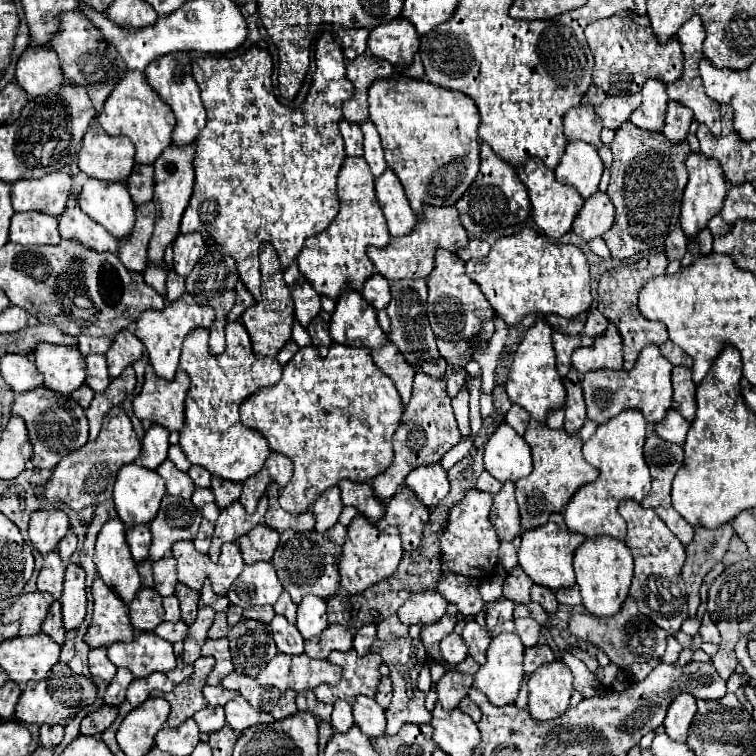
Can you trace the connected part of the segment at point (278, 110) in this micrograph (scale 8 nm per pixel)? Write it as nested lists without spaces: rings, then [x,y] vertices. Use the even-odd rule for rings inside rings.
[[[324,33],[316,43],[316,73],[310,93],[300,109],[290,109],[278,103],[272,85],[272,57],[266,49],[252,47],[244,55],[222,57],[214,61],[198,59],[194,61],[194,79],[202,93],[202,103],[208,113],[204,129],[196,139],[196,185],[192,199],[184,211],[180,233],[198,231],[206,241],[214,241],[238,263],[240,281],[244,287],[260,299],[260,269],[258,253],[264,241],[272,243],[280,257],[282,269],[298,257],[302,243],[322,233],[338,215],[338,195],[336,177],[346,159],[342,135],[338,131],[338,121],[342,119],[344,101],[352,99],[354,85],[346,79],[346,61],[340,45],[330,33]]]

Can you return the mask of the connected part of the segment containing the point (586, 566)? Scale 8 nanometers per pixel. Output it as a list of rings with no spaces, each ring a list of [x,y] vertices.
[[[606,535],[586,539],[574,555],[574,571],[576,571],[576,583],[582,593],[582,605],[590,615],[600,615],[606,619],[608,615],[616,615],[622,609],[622,603],[628,597],[630,583],[634,577],[632,553],[624,541]]]

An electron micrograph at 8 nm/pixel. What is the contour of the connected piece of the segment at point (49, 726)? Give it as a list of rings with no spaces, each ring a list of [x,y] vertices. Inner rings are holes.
[[[58,661],[52,671],[48,673],[46,679],[42,681],[30,681],[26,683],[20,701],[16,705],[16,721],[20,723],[34,723],[34,725],[46,725],[40,727],[40,743],[44,747],[56,747],[62,737],[64,737],[64,729],[76,715],[78,711],[82,711],[84,707],[94,705],[96,701],[96,685],[92,683],[92,679],[74,673],[66,663]],[[62,725],[62,727],[60,727]]]

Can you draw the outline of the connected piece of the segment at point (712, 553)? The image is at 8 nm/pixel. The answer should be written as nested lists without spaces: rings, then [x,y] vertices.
[[[730,523],[718,527],[718,529],[704,529],[696,527],[694,541],[686,547],[686,563],[682,569],[682,579],[686,583],[688,593],[688,611],[690,615],[696,615],[696,609],[700,605],[700,585],[704,575],[724,557],[728,551],[728,543],[734,535],[734,529]]]

